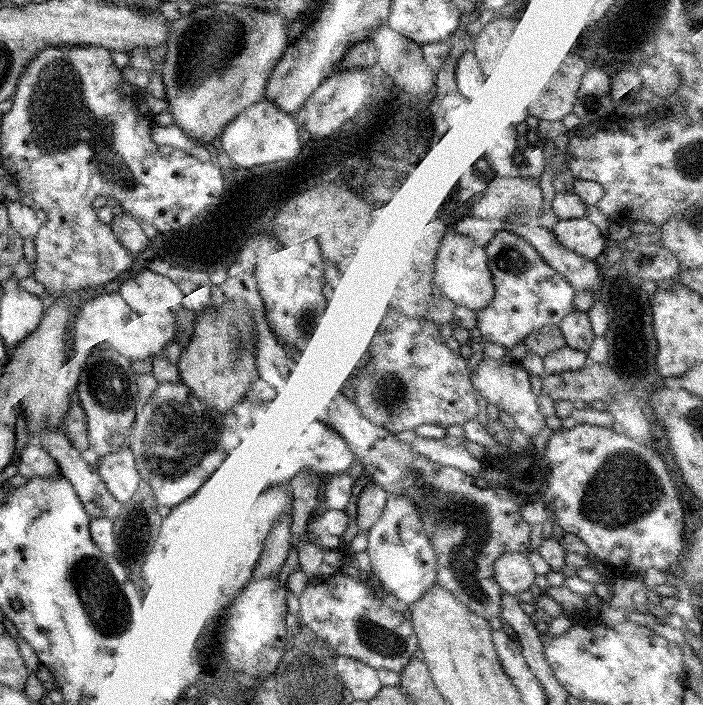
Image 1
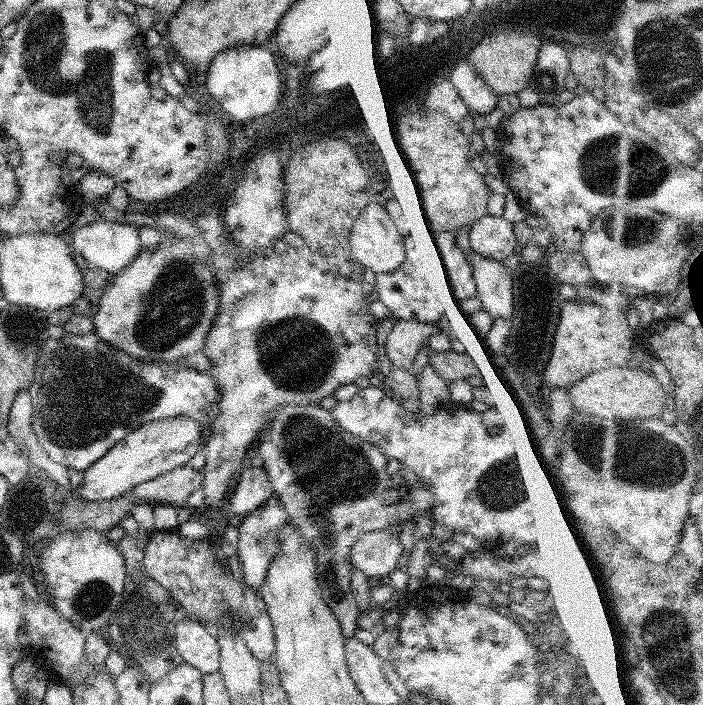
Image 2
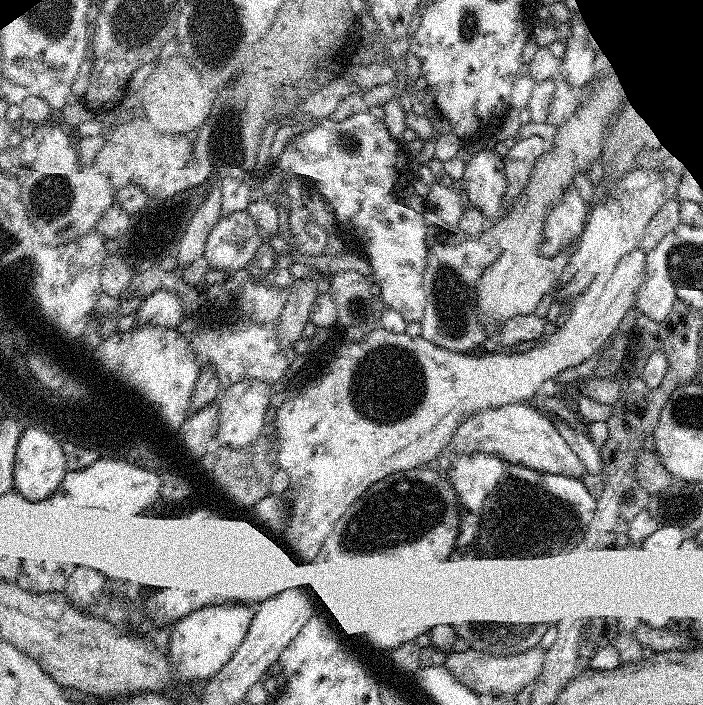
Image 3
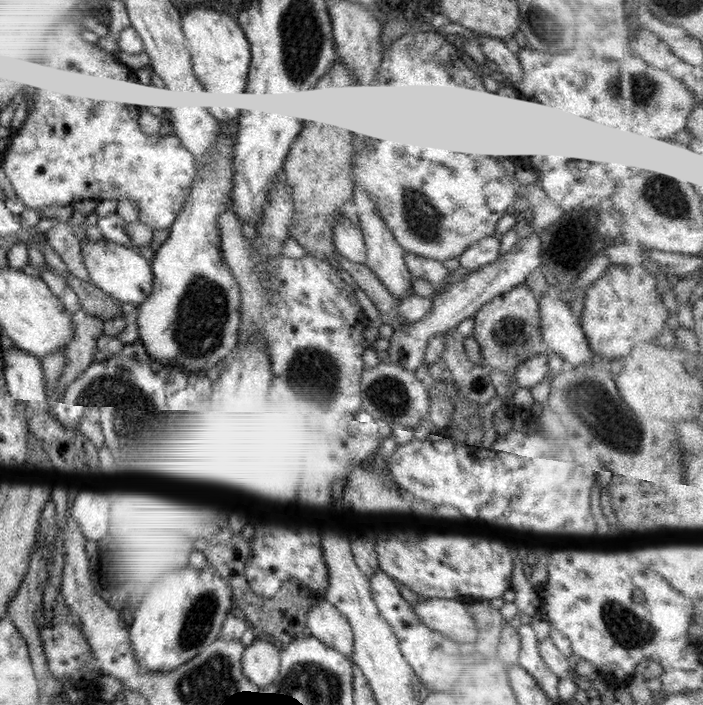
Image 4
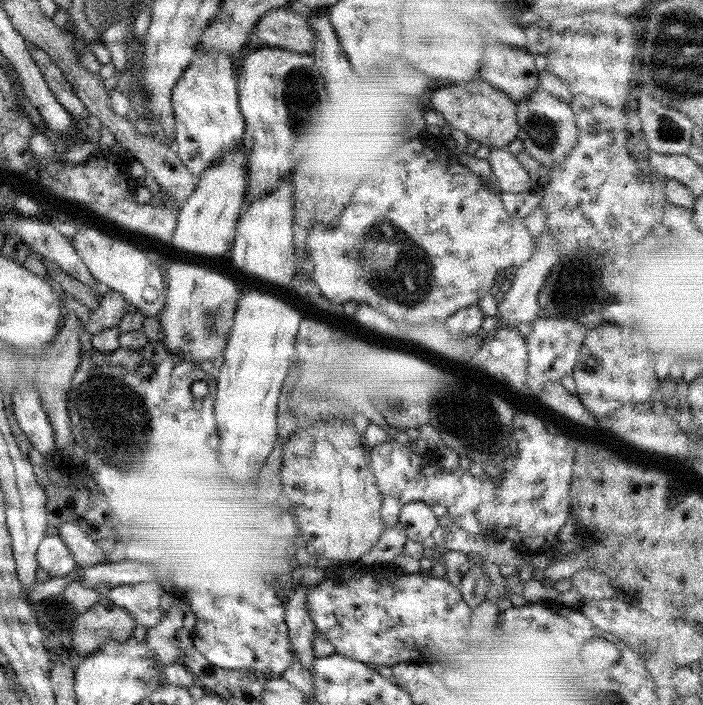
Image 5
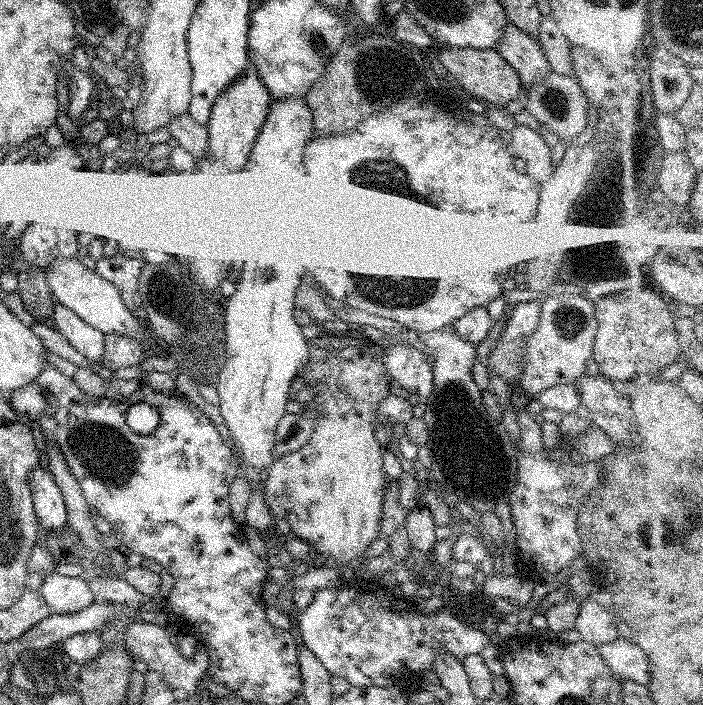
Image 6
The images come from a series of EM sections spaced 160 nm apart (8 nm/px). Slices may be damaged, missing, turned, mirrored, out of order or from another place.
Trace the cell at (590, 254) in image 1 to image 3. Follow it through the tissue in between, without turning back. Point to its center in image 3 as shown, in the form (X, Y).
(159, 307)

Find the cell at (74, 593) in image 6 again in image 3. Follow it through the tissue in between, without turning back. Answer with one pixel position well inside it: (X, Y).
(661, 545)

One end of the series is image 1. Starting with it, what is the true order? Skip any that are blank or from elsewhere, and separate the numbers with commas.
1, 2, 3, 4, 5, 6

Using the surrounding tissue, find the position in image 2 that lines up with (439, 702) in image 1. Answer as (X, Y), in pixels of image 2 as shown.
(276, 690)

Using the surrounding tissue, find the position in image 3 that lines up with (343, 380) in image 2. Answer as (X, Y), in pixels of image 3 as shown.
(389, 333)

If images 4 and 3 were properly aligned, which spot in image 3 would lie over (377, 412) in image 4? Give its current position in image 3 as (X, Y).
(380, 312)

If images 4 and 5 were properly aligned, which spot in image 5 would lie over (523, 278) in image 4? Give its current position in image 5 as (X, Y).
(513, 336)

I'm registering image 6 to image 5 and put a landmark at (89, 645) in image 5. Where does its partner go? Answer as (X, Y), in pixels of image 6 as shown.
(98, 680)

